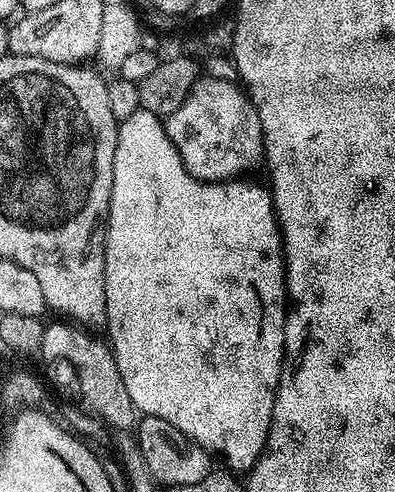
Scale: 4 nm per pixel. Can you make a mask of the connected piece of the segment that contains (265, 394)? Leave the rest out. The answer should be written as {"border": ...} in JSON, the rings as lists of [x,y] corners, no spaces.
{"border":[[[139,108],[120,122],[114,156],[114,178],[110,196],[110,215],[106,227],[106,289],[107,307],[105,332],[110,332],[108,344],[114,350],[120,379],[132,395],[132,403],[139,414],[159,417],[172,423],[188,439],[215,458],[223,457],[225,468],[235,475],[249,474],[262,456],[266,436],[274,414],[274,400],[278,398],[278,381],[286,355],[286,258],[282,252],[282,231],[278,228],[278,214],[274,211],[273,196],[265,184],[257,185],[247,179],[231,179],[221,183],[198,181],[186,170],[176,147],[168,139],[163,118],[147,109]]]}

